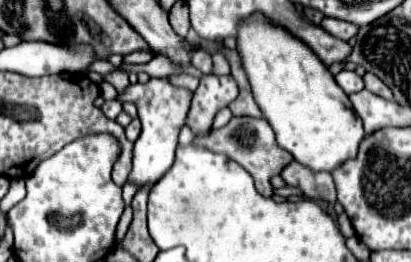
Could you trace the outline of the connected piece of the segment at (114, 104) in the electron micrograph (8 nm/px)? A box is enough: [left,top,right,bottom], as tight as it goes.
[100,100,122,120]

